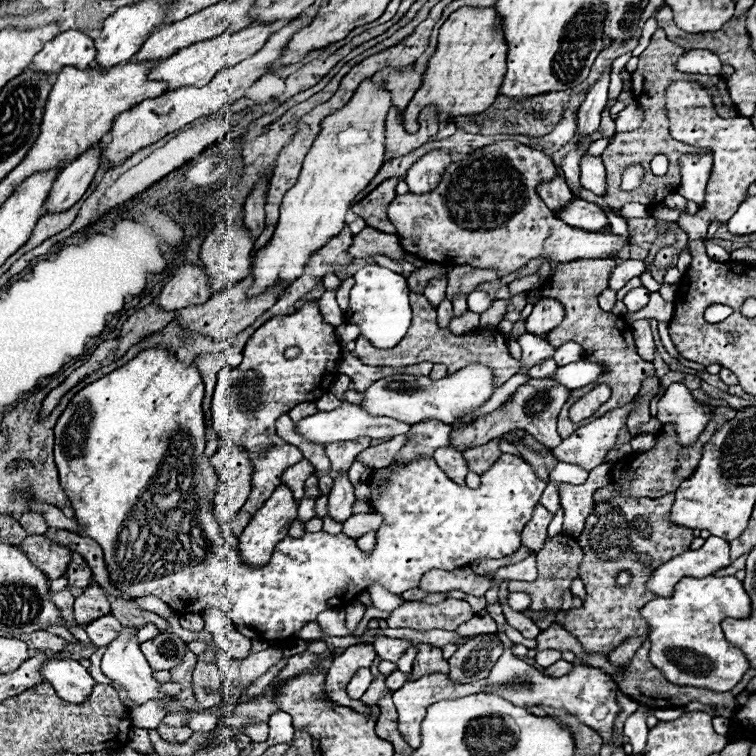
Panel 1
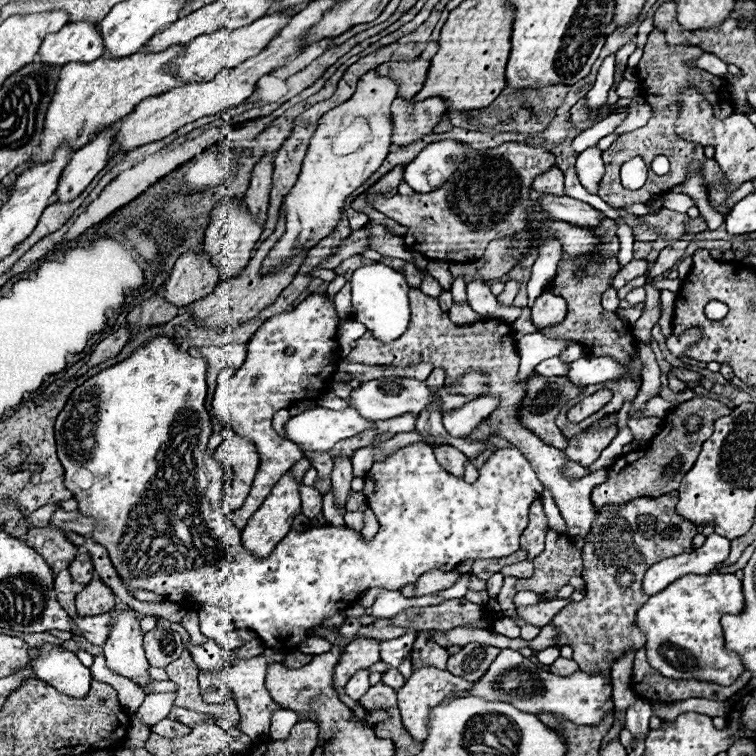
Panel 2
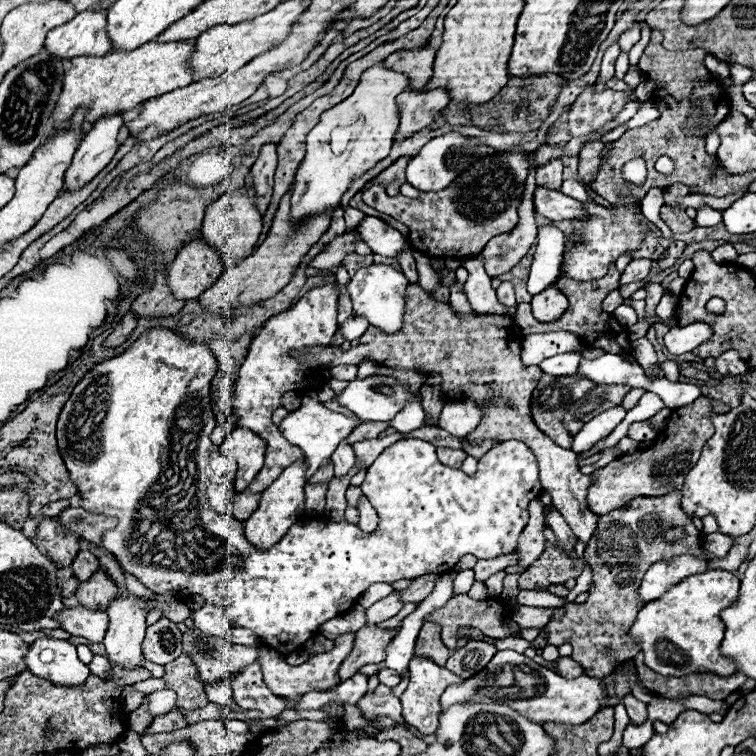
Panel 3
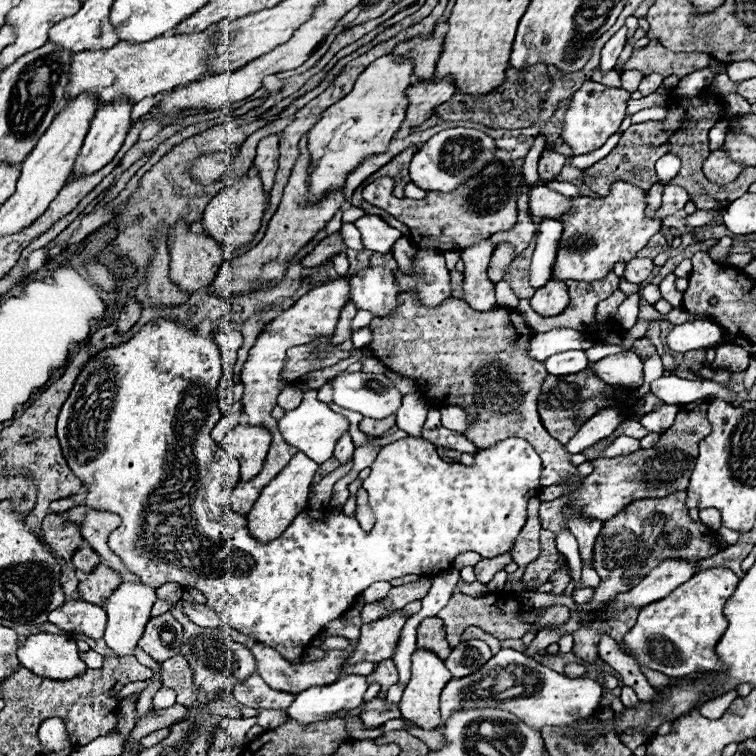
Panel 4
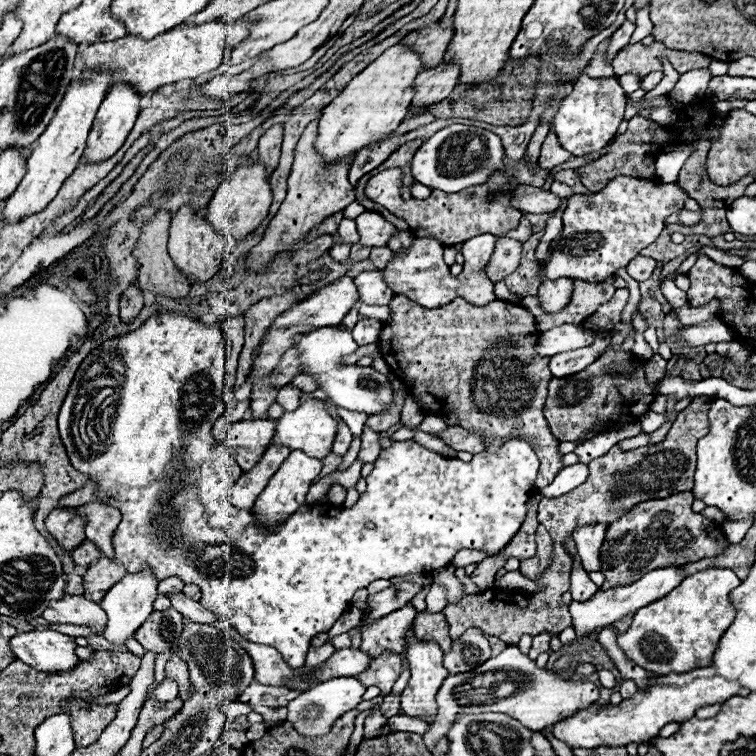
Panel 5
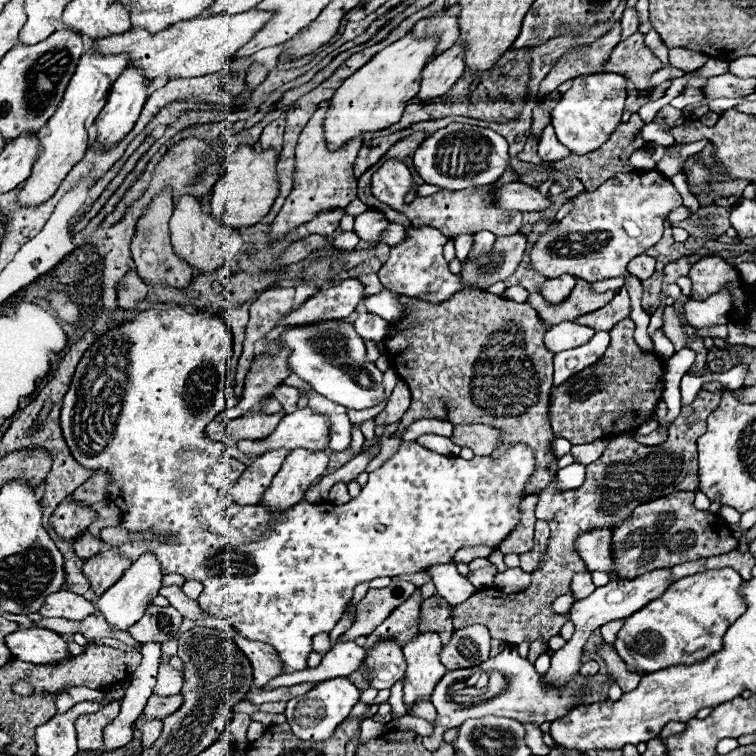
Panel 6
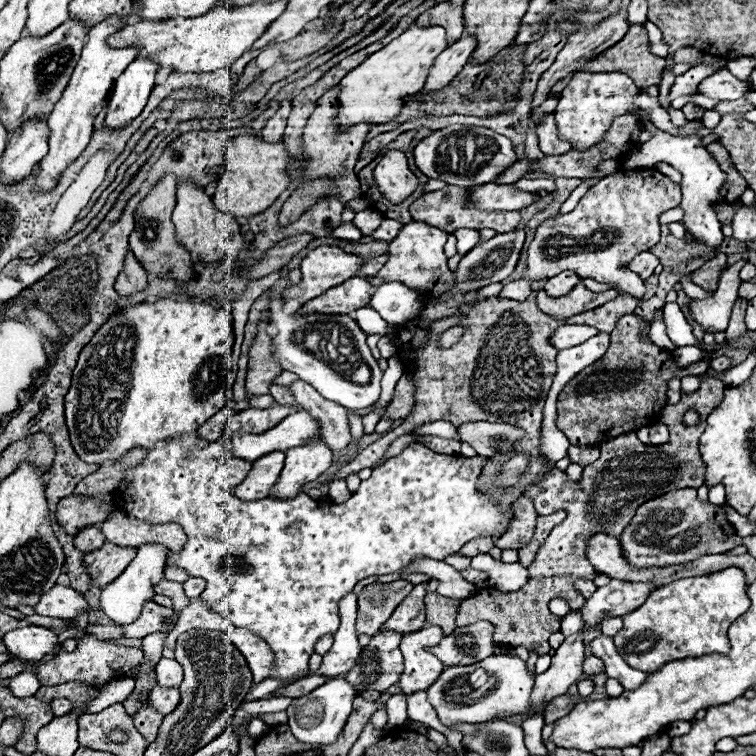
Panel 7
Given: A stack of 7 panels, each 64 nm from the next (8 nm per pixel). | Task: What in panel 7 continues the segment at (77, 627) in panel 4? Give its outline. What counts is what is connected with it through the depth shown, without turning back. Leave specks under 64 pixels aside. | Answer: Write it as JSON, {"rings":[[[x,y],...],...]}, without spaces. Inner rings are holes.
{"rings":[[[56,586],[46,592],[40,602],[34,606],[36,614],[62,618],[62,620],[76,620],[82,612],[88,612],[88,602],[84,596],[68,586]]]}

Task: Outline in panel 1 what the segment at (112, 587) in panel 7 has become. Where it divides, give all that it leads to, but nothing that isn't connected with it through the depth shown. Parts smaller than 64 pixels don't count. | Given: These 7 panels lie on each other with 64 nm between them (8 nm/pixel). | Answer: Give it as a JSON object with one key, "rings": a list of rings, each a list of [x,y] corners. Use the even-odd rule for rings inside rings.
{"rings":[[[124,628],[124,630],[120,632],[120,636],[108,644],[108,652],[106,652],[104,658],[102,658],[102,672],[104,672],[104,676],[108,676],[114,684],[122,686],[122,688],[126,690],[128,698],[130,698],[136,706],[138,706],[138,704],[146,704],[146,702],[150,702],[150,700],[166,700],[164,710],[166,710],[168,714],[186,710],[176,698],[172,698],[172,696],[168,696],[166,692],[160,690],[160,684],[152,678],[152,668],[146,664],[146,658],[142,656],[140,646],[138,646],[138,642],[136,642],[136,636],[130,636],[130,630],[132,630],[132,628]]]}

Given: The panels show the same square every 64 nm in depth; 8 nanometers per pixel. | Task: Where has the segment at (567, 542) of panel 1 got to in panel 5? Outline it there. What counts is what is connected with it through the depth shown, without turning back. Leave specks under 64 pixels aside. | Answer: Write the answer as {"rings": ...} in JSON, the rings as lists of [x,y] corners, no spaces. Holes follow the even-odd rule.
{"rings":[[[544,526],[538,528],[536,532],[536,542],[538,542],[538,550],[536,556],[530,560],[524,560],[520,564],[520,572],[530,578],[530,580],[538,580],[550,566],[550,558],[552,558],[552,550],[554,550],[554,540],[550,538],[550,534],[546,532]]]}

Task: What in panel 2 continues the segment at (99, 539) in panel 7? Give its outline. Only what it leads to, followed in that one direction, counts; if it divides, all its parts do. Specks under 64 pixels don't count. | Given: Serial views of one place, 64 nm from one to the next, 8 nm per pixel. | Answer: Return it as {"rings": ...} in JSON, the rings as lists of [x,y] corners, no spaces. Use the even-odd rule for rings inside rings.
{"rings":[[[86,552],[76,554],[76,558],[72,560],[68,570],[70,570],[70,576],[72,576],[74,582],[88,584],[92,580],[92,562],[90,562],[90,556]]]}

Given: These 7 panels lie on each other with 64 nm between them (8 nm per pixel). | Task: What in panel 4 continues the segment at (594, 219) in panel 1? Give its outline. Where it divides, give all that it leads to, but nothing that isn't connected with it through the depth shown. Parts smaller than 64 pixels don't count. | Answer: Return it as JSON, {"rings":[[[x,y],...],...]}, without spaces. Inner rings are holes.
{"rings":[[[534,186],[530,190],[530,214],[550,220],[560,220],[572,208],[572,198],[562,196],[548,186]]]}

